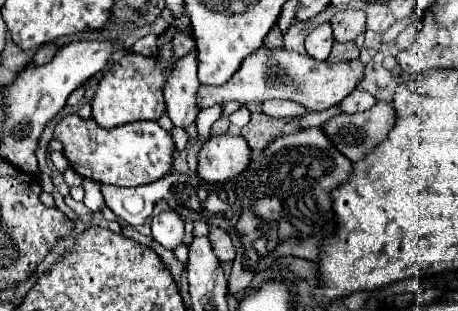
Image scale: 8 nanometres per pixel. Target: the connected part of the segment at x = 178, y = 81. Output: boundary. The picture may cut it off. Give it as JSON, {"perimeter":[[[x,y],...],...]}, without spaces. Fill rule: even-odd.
{"perimeter":[[[196,50],[178,58],[162,90],[166,112],[172,124],[180,128],[188,128],[198,114],[198,108],[194,108],[194,92],[200,86],[196,78],[196,66]]]}

